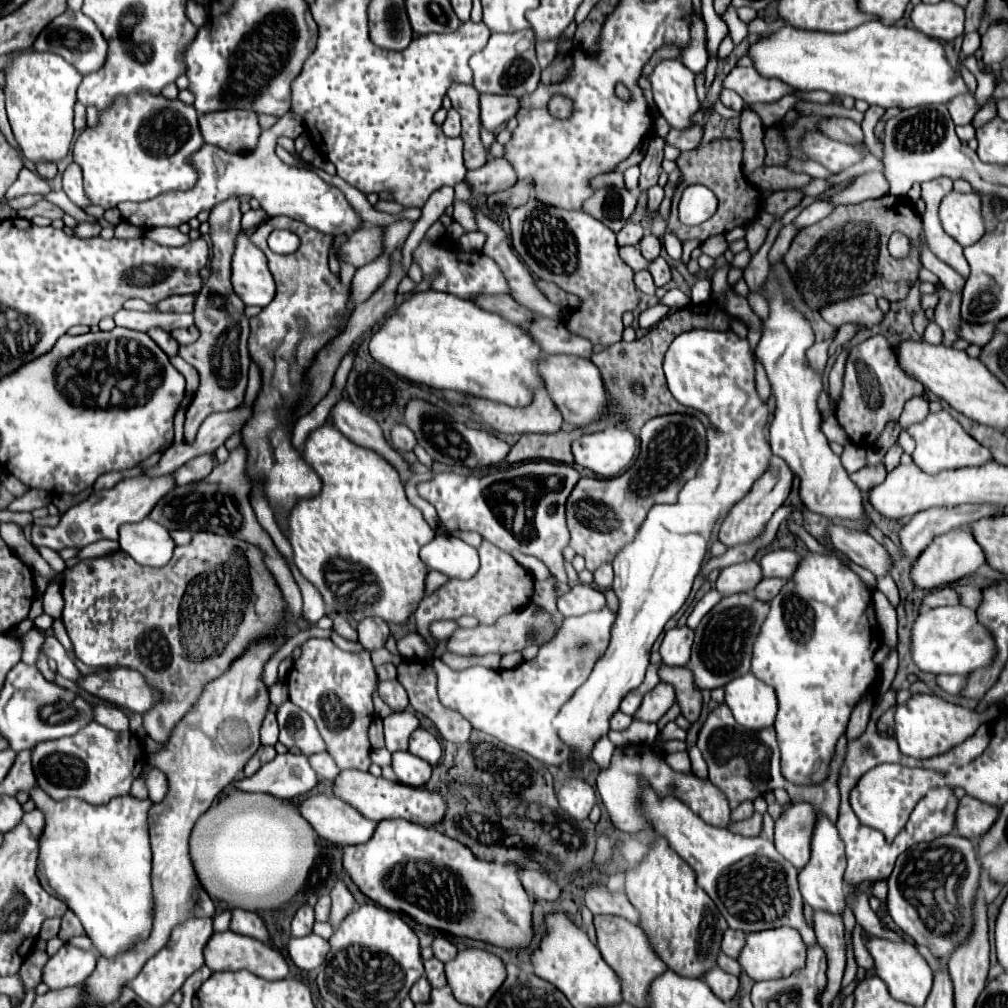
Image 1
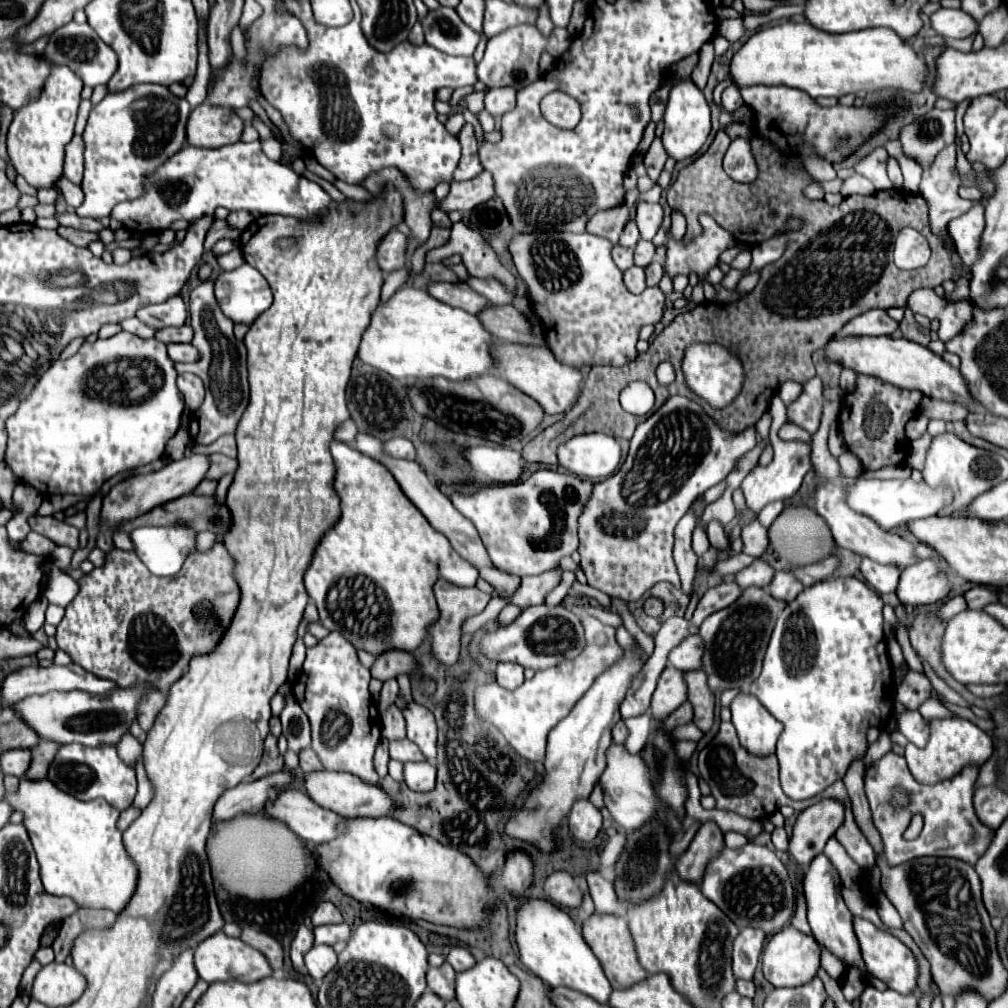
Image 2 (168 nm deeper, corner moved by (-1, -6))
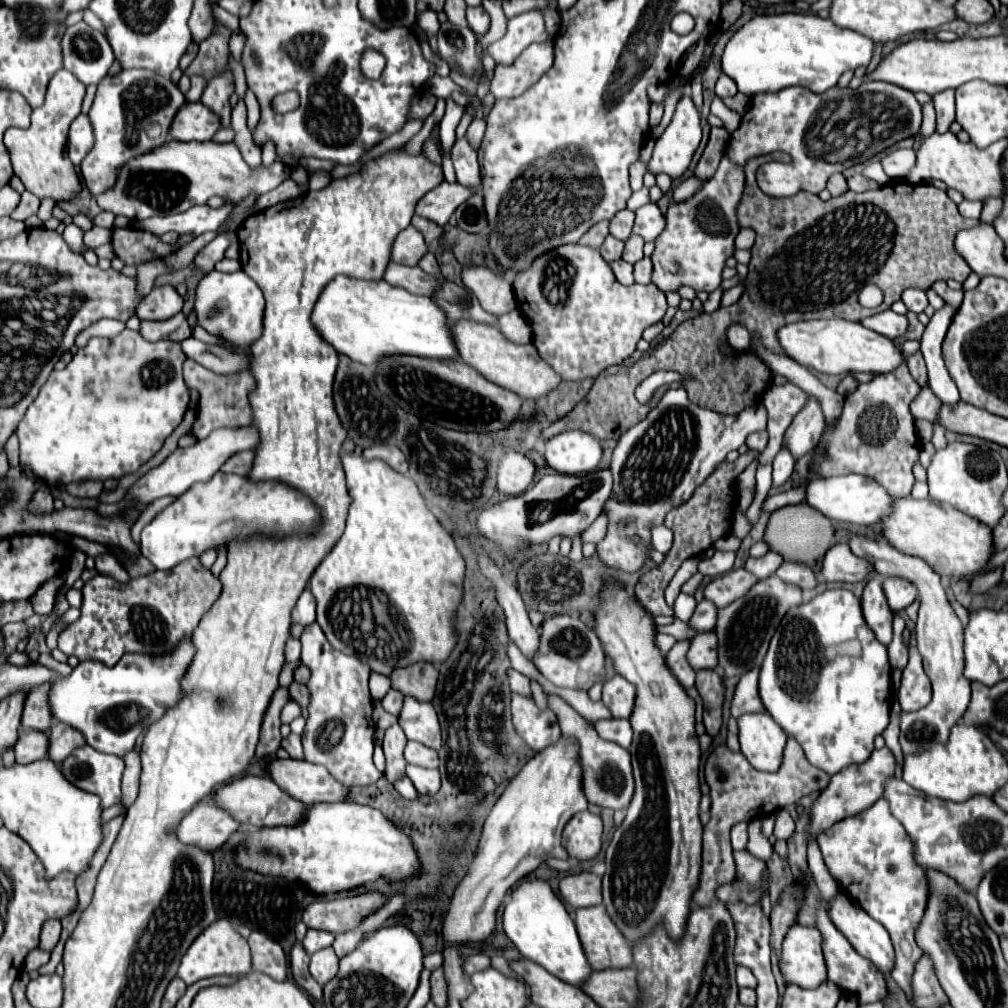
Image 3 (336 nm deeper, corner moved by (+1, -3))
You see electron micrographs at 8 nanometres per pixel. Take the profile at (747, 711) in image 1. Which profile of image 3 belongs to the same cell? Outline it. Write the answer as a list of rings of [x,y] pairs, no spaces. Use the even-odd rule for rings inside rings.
[[[744,714],[738,720],[740,748],[748,762],[762,772],[776,772],[784,758],[786,734],[766,714]]]

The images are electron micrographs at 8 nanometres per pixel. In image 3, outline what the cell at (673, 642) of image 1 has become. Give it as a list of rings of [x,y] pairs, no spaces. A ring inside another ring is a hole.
[[[706,632],[706,634],[698,634],[696,638],[692,638],[692,646],[688,650],[688,662],[694,670],[702,670],[702,668],[716,668],[718,664],[718,652],[716,652],[718,640],[714,632]]]

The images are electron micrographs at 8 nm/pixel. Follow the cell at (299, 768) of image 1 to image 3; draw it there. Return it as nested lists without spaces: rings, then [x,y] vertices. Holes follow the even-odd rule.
[[[210,800],[198,802],[172,830],[182,844],[198,846],[206,852],[214,852],[222,846],[236,830],[240,828],[238,822],[232,822],[224,810],[214,806]]]

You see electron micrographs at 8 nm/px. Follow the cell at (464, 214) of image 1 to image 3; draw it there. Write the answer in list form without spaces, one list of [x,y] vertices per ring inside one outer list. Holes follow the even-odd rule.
[[[472,266],[462,270],[462,280],[474,292],[482,308],[496,318],[516,308],[512,284],[506,282],[498,272],[492,272],[482,266]]]

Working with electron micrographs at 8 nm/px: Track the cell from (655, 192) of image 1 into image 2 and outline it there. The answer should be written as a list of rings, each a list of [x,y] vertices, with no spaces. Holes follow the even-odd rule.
[[[640,201],[636,209],[636,225],[640,229],[642,239],[652,241],[660,229],[660,223],[662,223],[662,205]]]

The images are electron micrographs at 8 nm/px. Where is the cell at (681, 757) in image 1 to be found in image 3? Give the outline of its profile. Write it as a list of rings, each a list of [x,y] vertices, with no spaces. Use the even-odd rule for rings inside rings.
[[[750,820],[748,822],[748,832],[750,832],[750,842],[748,842],[748,852],[760,860],[770,862],[772,856],[772,844],[768,838],[762,836],[762,822],[760,820]]]

